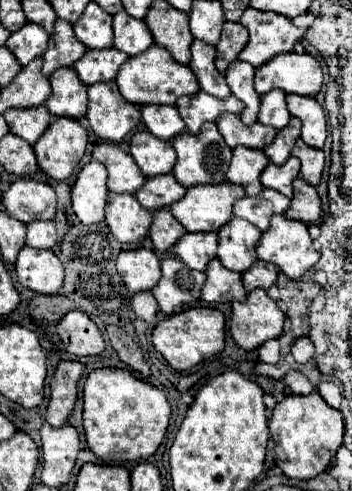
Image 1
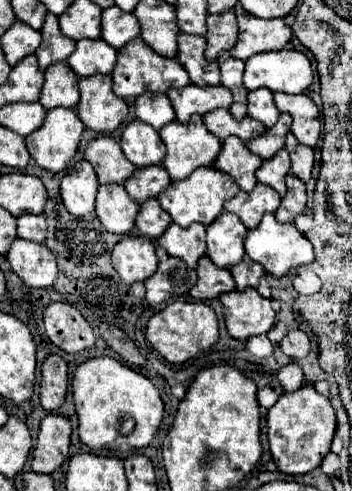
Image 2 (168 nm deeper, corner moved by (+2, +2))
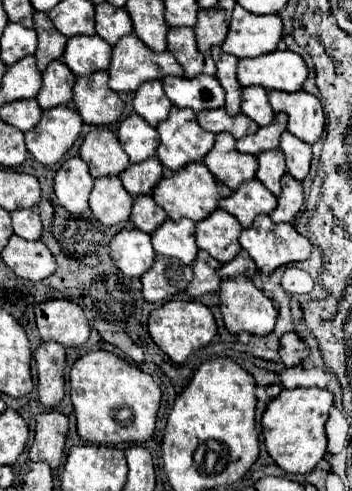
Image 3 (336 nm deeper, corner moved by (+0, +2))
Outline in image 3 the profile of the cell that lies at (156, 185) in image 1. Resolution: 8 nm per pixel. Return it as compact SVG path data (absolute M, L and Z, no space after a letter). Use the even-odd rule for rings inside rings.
M152 156L144 162L130 164L120 174L120 180L130 196L140 196L140 194L150 194L162 176L164 176L164 168L160 160Z

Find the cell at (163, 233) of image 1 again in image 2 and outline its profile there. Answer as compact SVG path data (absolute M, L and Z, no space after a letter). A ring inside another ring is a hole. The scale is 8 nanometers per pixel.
M152 198L140 206L140 212L136 218L136 228L150 240L158 240L170 224L172 224L172 218L168 216L168 212L162 210L162 206L158 204L156 198Z

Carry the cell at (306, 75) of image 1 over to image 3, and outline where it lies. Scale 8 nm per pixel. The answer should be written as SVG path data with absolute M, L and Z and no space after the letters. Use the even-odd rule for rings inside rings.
M274 50L256 58L238 60L240 86L264 86L266 90L296 92L308 76L302 56L290 50Z

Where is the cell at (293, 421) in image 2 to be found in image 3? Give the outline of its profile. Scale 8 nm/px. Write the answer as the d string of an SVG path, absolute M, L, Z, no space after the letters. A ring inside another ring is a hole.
M322 388L282 390L276 398L268 402L262 414L262 436L268 454L284 472L308 474L324 458L326 454L324 424L328 420L332 404L334 404L334 394Z

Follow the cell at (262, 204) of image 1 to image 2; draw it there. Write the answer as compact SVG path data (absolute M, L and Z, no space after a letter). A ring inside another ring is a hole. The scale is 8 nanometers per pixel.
M256 184L256 188L248 192L238 192L228 204L224 204L226 212L236 214L248 230L256 228L266 212L276 212L280 206L280 194L266 184Z

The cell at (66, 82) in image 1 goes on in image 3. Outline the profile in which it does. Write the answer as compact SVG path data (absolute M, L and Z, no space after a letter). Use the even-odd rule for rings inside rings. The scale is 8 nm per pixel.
M54 60L44 72L42 72L42 88L36 96L42 110L56 108L60 104L68 104L72 100L72 86L74 86L74 74L62 60Z

